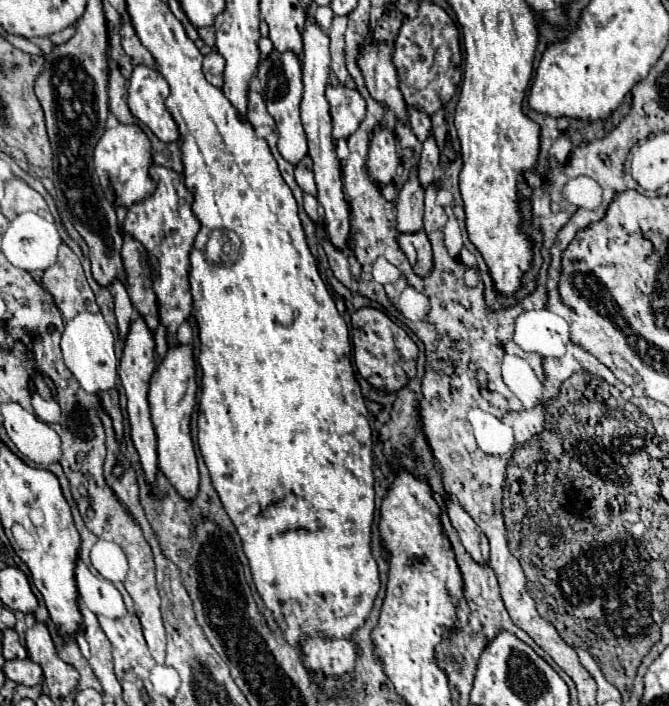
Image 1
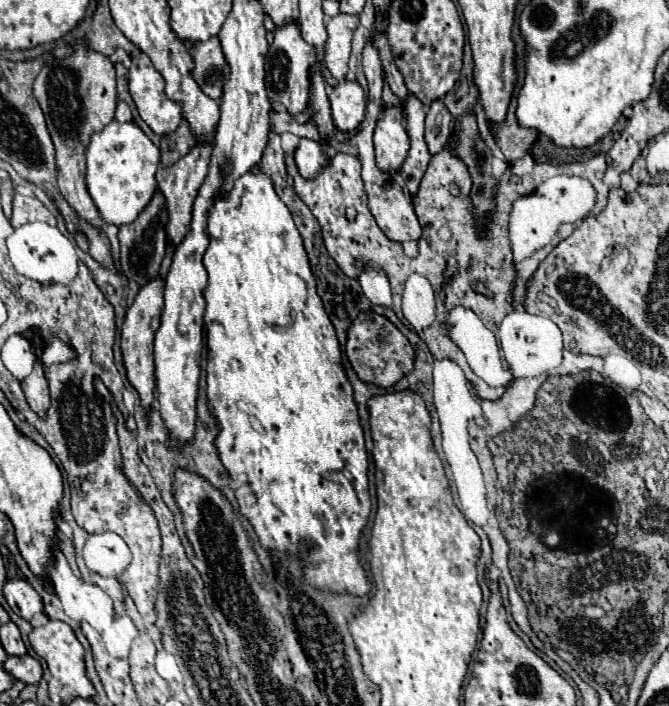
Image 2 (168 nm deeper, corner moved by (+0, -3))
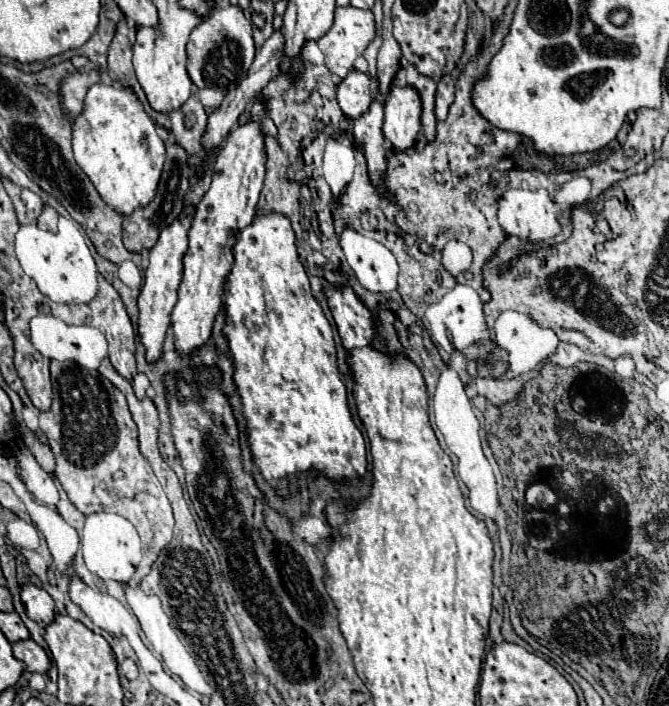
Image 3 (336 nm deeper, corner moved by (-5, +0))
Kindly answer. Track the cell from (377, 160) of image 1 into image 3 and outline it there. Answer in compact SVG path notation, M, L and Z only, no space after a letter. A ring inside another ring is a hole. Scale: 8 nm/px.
M391 87L391 95L385 101L385 121L383 121L383 137L393 145L393 151L407 151L415 145L419 129L421 129L421 101L413 87Z

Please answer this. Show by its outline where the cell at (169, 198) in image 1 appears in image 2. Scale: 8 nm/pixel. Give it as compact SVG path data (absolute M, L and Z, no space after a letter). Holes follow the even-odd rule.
M204 142L204 144L196 144L194 148L190 148L190 152L186 156L182 156L176 164L172 166L166 166L166 168L160 168L158 174L156 174L156 180L158 180L158 186L160 190L164 192L166 196L166 202L168 202L168 214L170 214L170 222L166 226L168 230L168 240L178 246L184 238L184 234L188 232L188 226L190 226L190 220L192 220L192 202L208 174L208 164L210 164L210 152L212 152L212 144L210 142Z

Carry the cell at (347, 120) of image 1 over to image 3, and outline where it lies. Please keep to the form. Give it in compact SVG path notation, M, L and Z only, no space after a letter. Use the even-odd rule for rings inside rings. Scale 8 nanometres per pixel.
M351 71L337 89L337 101L347 119L359 119L373 101L371 81L365 73Z

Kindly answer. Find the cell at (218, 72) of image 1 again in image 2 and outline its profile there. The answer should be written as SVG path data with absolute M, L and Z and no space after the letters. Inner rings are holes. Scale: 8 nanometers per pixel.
M212 36L206 42L194 42L188 48L188 54L194 60L194 68L190 74L200 86L200 90L214 100L220 100L224 84L230 78L230 66L224 58L218 36Z

